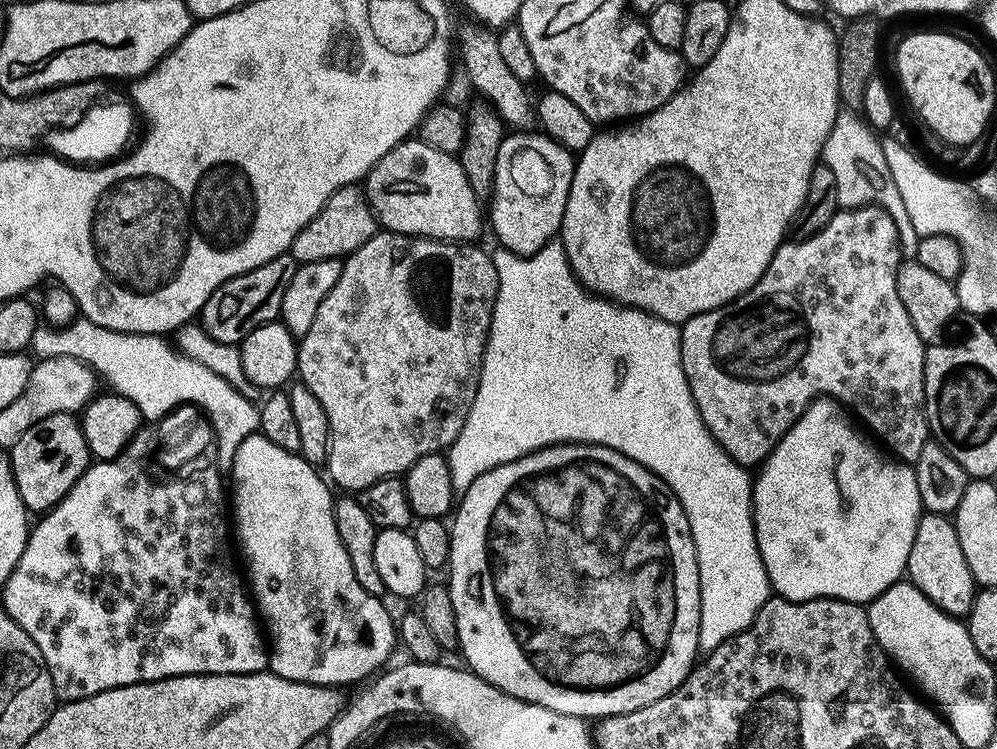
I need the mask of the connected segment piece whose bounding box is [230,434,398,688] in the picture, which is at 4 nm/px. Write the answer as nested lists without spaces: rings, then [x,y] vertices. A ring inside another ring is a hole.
[[[263,434],[248,436],[240,443],[232,459],[230,508],[234,513],[234,536],[238,541],[239,551],[240,548],[244,551],[244,560],[248,563],[246,580],[250,585],[251,595],[258,605],[259,615],[266,625],[267,635],[270,637],[270,671],[272,675],[303,684],[321,684],[323,688],[331,688],[345,686],[344,684],[356,684],[359,680],[366,679],[371,672],[378,671],[377,673],[379,673],[385,667],[383,664],[387,662],[392,647],[397,647],[398,632],[394,627],[394,620],[388,617],[388,608],[383,604],[385,601],[381,597],[372,596],[366,590],[362,590],[362,586],[354,578],[354,566],[350,566],[346,546],[342,546],[342,538],[338,538],[338,526],[334,526],[334,510],[332,509],[334,496],[328,493],[329,485],[326,483],[325,477],[321,473],[320,477],[316,472],[319,471],[313,465],[306,463],[300,455],[282,450],[282,446],[274,446],[274,442],[270,442]]]

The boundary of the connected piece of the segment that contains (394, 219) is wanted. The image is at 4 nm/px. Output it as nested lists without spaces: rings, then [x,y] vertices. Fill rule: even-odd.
[[[409,138],[403,140],[398,146],[394,146],[379,160],[375,166],[368,172],[366,179],[362,184],[362,191],[368,198],[368,205],[372,208],[372,213],[376,215],[379,227],[390,232],[400,232],[403,236],[423,236],[430,240],[447,240],[449,242],[476,242],[479,241],[480,231],[486,228],[486,220],[480,217],[481,201],[477,200],[470,182],[466,178],[466,174],[462,170],[459,159],[451,152],[443,152],[442,150],[434,150],[434,146],[430,146],[426,142],[422,142],[418,138]]]

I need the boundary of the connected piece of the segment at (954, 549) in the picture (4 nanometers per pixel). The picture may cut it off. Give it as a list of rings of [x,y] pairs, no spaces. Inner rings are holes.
[[[921,515],[914,534],[914,546],[910,546],[906,576],[915,588],[922,590],[922,594],[930,598],[934,606],[938,606],[949,616],[964,618],[972,609],[978,585],[970,574],[970,566],[966,566],[956,525],[948,516]]]

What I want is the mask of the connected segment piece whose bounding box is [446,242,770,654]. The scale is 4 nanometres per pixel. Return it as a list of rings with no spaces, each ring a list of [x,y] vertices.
[[[550,242],[532,256],[519,256],[513,252],[496,250],[491,253],[491,258],[498,274],[498,290],[496,291],[496,305],[492,311],[492,325],[488,331],[488,345],[484,351],[484,361],[480,371],[478,394],[470,406],[470,414],[466,418],[458,438],[446,452],[453,493],[462,494],[482,474],[486,474],[506,462],[515,462],[518,458],[531,452],[537,452],[540,448],[548,448],[552,444],[601,444],[626,454],[626,458],[650,469],[658,478],[662,478],[662,482],[670,485],[690,522],[690,530],[696,547],[698,574],[700,575],[700,652],[704,654],[712,652],[723,640],[728,640],[734,634],[746,630],[750,626],[750,622],[754,622],[758,610],[770,599],[770,585],[758,550],[756,531],[752,521],[753,477],[745,465],[734,462],[734,458],[730,458],[730,454],[726,454],[726,450],[722,450],[722,446],[712,437],[710,430],[706,430],[706,426],[702,422],[690,386],[686,382],[686,374],[682,370],[680,328],[650,315],[649,312],[641,312],[639,308],[621,306],[611,300],[605,300],[602,296],[597,296],[595,292],[588,291],[577,280],[575,272],[568,265],[564,245],[559,242]]]

